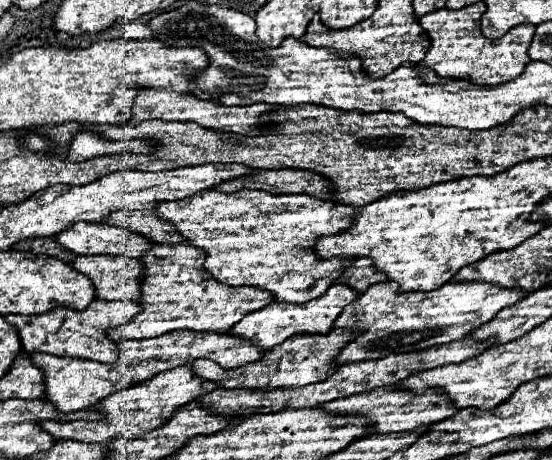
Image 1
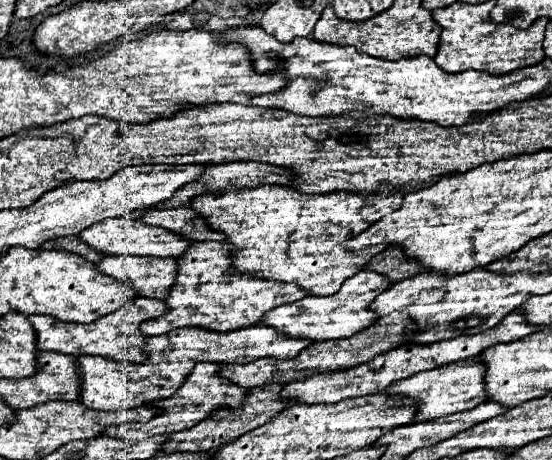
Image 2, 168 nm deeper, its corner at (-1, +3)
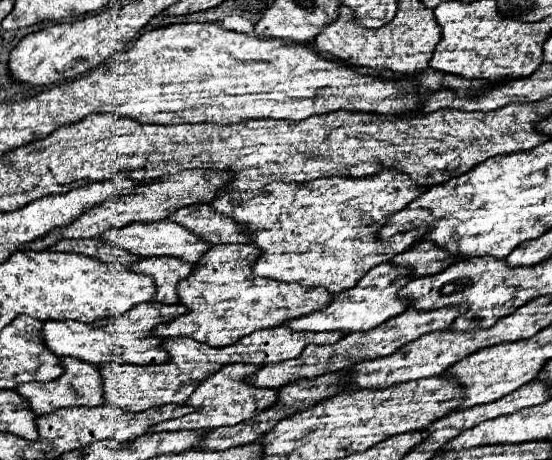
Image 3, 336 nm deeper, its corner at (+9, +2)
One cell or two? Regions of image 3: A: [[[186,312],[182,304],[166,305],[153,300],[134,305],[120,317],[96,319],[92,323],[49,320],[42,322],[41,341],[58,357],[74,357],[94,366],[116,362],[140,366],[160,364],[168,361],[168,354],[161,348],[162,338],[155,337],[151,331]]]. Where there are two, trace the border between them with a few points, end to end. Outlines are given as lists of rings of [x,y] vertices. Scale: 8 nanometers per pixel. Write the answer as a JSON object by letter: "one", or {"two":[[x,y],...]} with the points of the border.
{"A":"one"}

